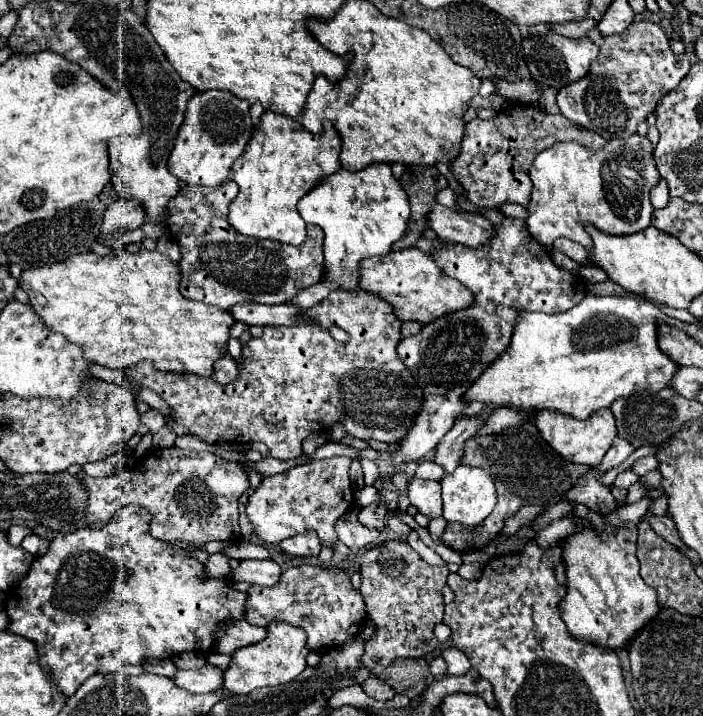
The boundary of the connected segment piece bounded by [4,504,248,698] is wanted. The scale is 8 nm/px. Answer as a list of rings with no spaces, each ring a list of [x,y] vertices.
[[[128,504],[128,506],[120,508],[112,516],[112,520],[106,526],[102,526],[100,530],[82,528],[82,530],[76,530],[72,534],[56,534],[56,538],[52,540],[48,552],[44,556],[34,558],[34,562],[30,566],[30,572],[22,578],[22,582],[16,586],[16,590],[12,588],[8,592],[8,596],[6,596],[6,608],[4,610],[6,610],[8,618],[10,618],[8,630],[12,634],[24,636],[24,638],[28,638],[30,642],[36,644],[38,662],[40,662],[42,670],[50,674],[52,682],[56,684],[56,688],[66,698],[72,696],[86,678],[90,678],[92,674],[98,674],[98,672],[102,672],[102,674],[116,672],[124,664],[142,664],[148,658],[170,658],[170,656],[176,656],[176,654],[182,654],[182,652],[208,652],[208,646],[212,646],[212,638],[214,638],[218,622],[222,622],[224,618],[244,618],[244,606],[246,606],[246,596],[248,594],[236,592],[232,588],[232,584],[228,582],[228,578],[224,578],[224,580],[204,578],[202,576],[202,572],[204,572],[202,562],[190,558],[188,552],[172,548],[170,544],[164,544],[164,542],[160,542],[160,540],[156,540],[156,538],[152,538],[148,534],[148,518],[150,518],[150,514],[142,506]]]

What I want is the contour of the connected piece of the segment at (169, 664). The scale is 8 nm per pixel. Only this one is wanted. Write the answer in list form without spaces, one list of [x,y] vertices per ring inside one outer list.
[[[148,660],[148,662],[144,662],[144,668],[146,668],[146,672],[166,676],[166,678],[174,678],[174,674],[178,670],[172,660]]]

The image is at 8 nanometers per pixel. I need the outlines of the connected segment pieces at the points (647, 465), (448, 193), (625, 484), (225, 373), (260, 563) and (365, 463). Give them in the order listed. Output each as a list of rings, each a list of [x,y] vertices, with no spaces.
[[[647,456],[639,459],[632,466],[632,470],[639,476],[644,476],[648,472],[656,469],[658,460],[654,456]]]
[[[444,188],[436,194],[436,202],[446,206],[446,208],[456,208],[456,194],[452,188]]]
[[[624,470],[616,476],[616,480],[612,482],[612,486],[618,486],[618,488],[630,488],[634,482],[638,482],[638,476],[632,472],[632,470]]]
[[[224,354],[216,366],[214,366],[214,372],[212,372],[212,378],[220,384],[230,384],[232,380],[236,380],[238,376],[238,370],[236,370],[236,360],[230,356],[230,354]]]
[[[242,560],[238,568],[230,570],[230,580],[256,586],[272,586],[278,582],[280,572],[282,570],[274,560]]]
[[[362,460],[362,468],[364,468],[364,484],[370,486],[374,484],[374,480],[378,478],[378,468],[372,460]]]

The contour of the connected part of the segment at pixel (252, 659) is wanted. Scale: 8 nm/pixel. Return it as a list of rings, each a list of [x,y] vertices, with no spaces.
[[[274,620],[266,626],[266,638],[244,646],[232,654],[232,662],[224,674],[224,688],[232,690],[234,694],[248,694],[256,688],[286,684],[306,668],[306,656],[310,654],[306,646],[306,632],[302,628],[290,626],[288,622]]]

